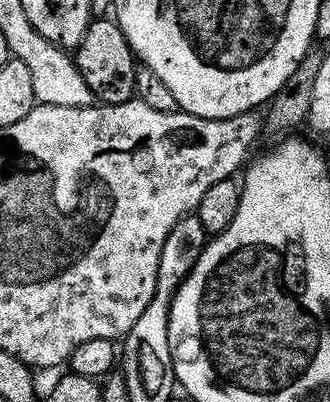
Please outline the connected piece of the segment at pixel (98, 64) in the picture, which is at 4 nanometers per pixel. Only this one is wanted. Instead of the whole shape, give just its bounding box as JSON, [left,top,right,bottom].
[73,19,137,105]

